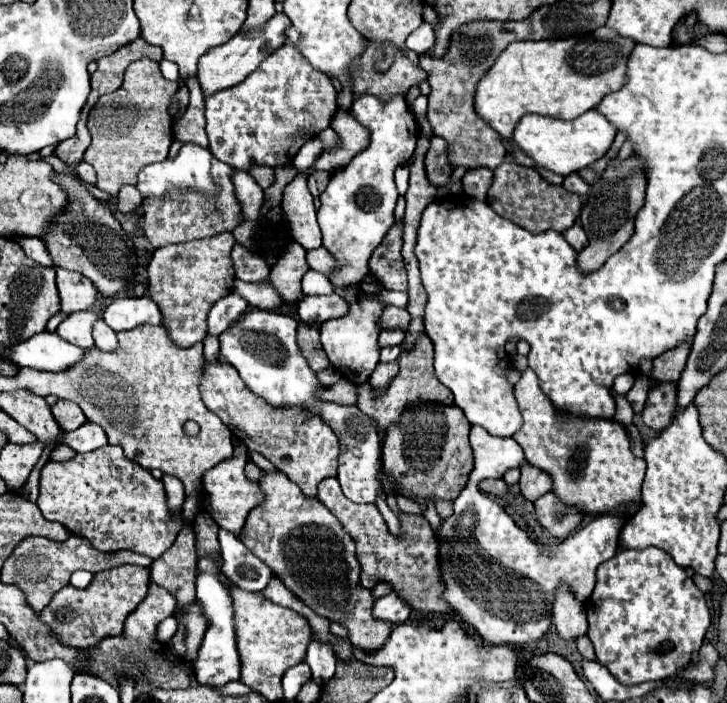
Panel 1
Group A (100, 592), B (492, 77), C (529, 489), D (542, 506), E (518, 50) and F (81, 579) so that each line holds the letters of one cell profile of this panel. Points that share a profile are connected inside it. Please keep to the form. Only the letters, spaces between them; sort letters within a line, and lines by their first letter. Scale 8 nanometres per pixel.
A
B E
C
D
F

